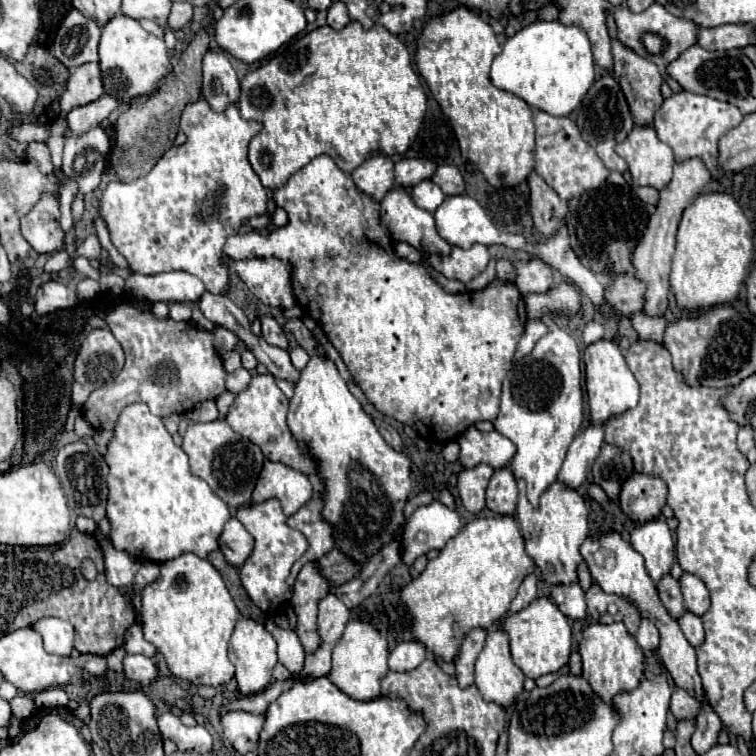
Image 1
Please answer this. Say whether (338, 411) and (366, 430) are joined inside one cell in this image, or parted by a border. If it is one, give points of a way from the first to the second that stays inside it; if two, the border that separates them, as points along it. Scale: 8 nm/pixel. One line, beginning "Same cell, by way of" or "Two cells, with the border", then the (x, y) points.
Same cell, by way of (351, 425)

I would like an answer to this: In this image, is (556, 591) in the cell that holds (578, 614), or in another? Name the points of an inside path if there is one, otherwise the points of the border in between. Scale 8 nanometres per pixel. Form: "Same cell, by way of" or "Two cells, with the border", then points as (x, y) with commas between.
Same cell, by way of (567, 592)

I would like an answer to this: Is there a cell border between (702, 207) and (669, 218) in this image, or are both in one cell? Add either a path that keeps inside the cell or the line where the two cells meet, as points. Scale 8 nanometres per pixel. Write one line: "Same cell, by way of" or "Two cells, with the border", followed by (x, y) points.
Two cells, with the border (670, 293), (669, 278), (672, 270), (672, 257), (676, 250), (676, 235), (679, 222), (687, 206), (692, 204), (692, 201), (699, 194), (709, 189)

